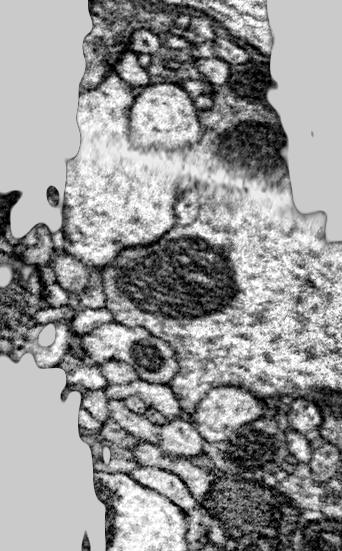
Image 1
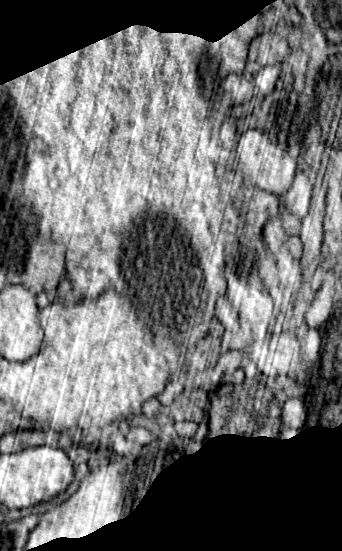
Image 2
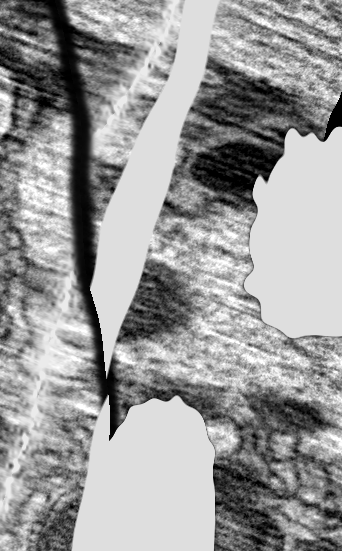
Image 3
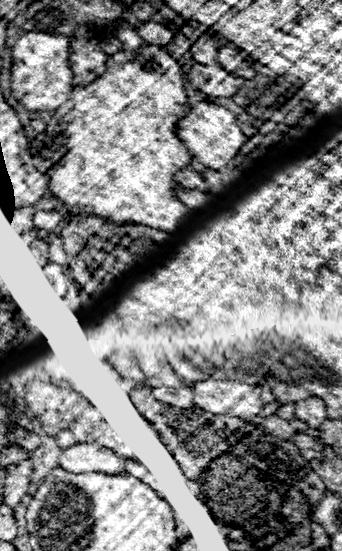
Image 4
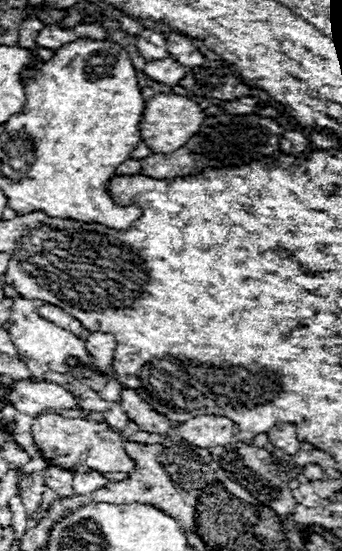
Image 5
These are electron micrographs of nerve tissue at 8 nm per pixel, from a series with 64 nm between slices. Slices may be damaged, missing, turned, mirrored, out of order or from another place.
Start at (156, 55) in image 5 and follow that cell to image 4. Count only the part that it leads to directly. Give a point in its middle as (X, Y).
(205, 49)

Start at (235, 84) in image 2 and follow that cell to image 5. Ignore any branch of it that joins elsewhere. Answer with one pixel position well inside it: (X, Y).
(284, 436)

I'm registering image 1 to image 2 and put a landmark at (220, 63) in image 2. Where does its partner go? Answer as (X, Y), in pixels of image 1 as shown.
(333, 414)

